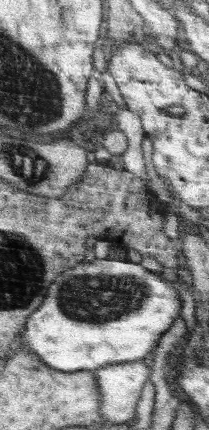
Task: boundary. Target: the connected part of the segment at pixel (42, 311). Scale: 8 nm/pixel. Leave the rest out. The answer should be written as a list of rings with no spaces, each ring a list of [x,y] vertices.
[[[94,259],[82,262],[55,278],[39,309],[29,317],[17,345],[30,347],[38,360],[65,373],[93,371],[106,365],[143,360],[160,336],[180,315],[178,291],[156,272],[125,259]]]

